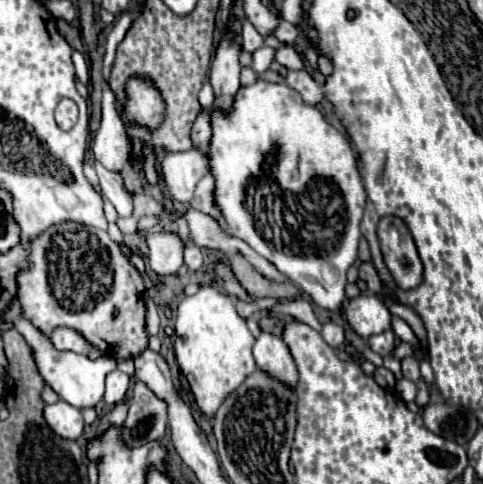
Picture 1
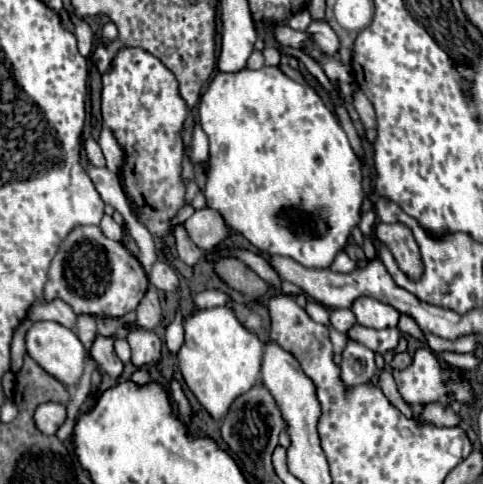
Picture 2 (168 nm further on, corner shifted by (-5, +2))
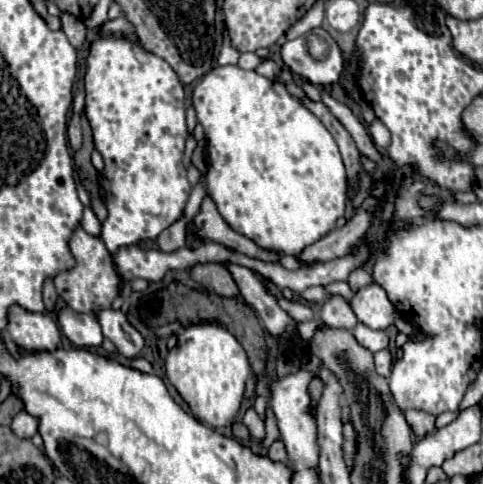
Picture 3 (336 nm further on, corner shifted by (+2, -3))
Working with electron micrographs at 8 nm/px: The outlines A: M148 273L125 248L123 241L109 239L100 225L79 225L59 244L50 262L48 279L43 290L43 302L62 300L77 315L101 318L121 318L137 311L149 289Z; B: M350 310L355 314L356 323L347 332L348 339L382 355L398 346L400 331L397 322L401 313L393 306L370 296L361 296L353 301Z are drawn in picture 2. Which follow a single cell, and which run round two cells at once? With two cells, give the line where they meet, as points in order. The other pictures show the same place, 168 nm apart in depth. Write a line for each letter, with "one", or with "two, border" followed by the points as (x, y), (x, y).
A: one
B: two, border (356, 323), (375, 329), (396, 327)

